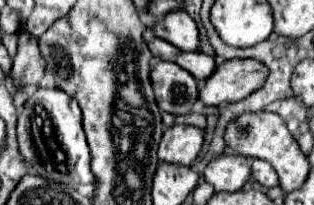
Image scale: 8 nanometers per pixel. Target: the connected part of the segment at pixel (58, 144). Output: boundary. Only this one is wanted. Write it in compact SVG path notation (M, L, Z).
M37 88L27 98L17 118L17 142L23 160L47 180L71 186L95 184L95 176L90 168L90 150L81 124L81 110L63 90Z

